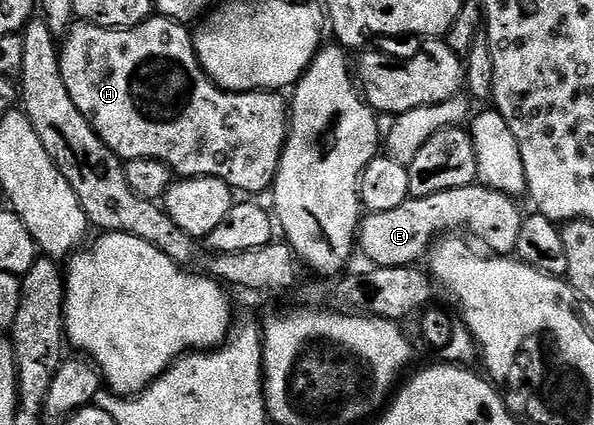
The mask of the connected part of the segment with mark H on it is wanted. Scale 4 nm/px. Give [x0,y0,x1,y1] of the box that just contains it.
[59,16,289,196]

